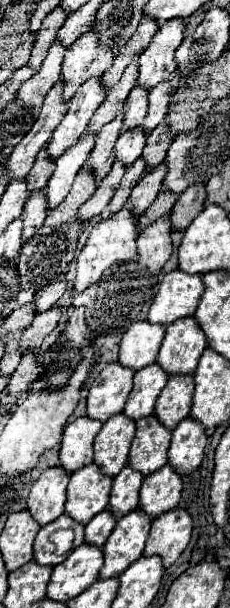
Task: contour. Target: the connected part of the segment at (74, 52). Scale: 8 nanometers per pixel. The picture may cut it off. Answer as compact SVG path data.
M89 31L83 37L79 37L73 45L69 45L63 61L65 101L69 101L77 87L87 79L101 77L111 67L115 55L115 49L101 49L97 31Z

